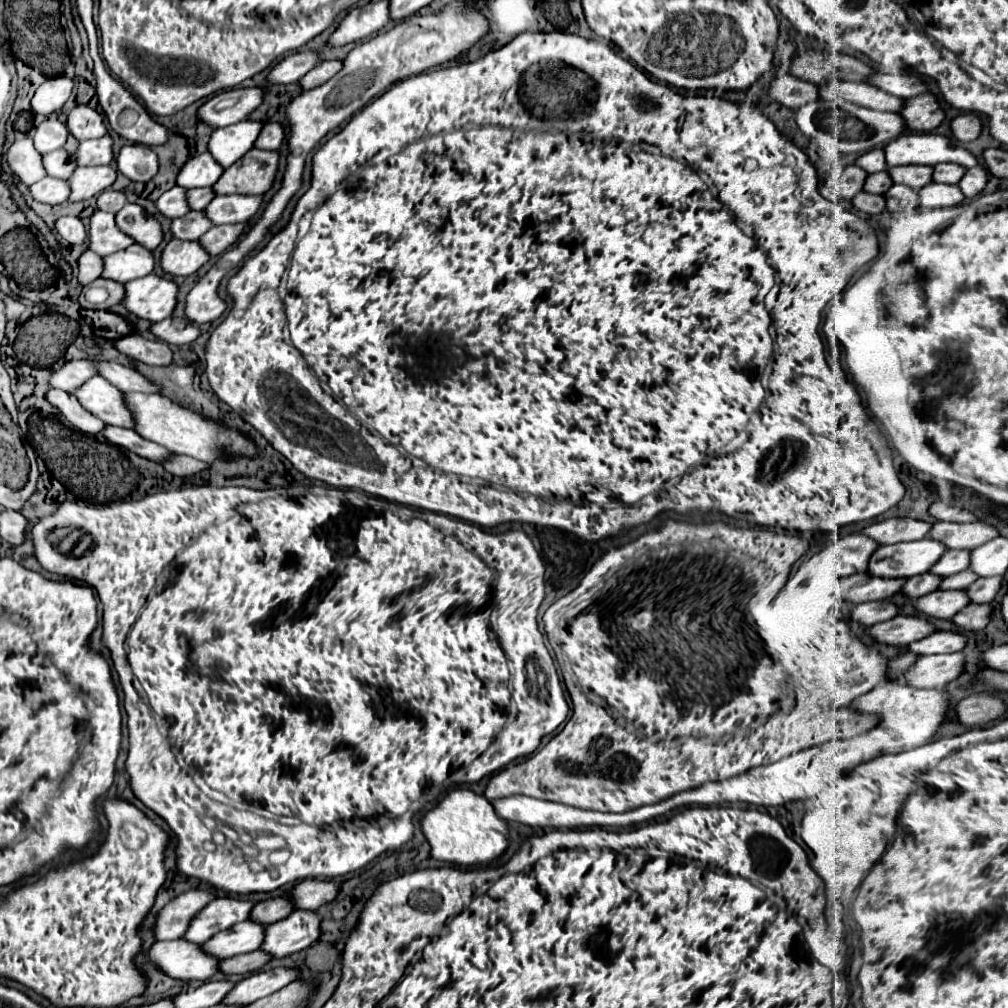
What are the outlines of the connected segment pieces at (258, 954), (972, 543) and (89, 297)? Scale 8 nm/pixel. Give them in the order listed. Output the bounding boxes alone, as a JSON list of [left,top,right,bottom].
[[220,951,270,975],[930,521,1000,549],[78,277,126,309]]

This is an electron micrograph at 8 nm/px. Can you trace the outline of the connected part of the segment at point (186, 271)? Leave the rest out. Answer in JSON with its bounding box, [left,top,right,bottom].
[162,239,210,275]

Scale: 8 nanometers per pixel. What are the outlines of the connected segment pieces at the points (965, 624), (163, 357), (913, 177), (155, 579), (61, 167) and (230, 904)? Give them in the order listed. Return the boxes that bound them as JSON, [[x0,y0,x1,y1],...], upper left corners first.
[[952,603,994,631],[114,335,172,365],[888,165,932,189],[30,485,568,893],[44,149,76,179],[184,897,254,943]]

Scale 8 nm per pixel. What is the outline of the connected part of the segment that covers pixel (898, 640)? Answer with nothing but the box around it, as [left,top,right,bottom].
[868,615,936,647]

